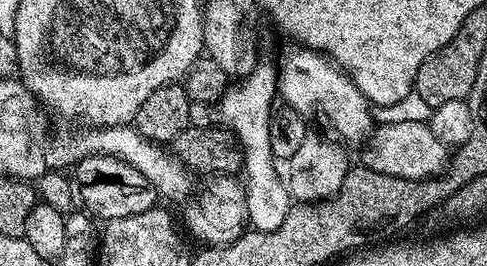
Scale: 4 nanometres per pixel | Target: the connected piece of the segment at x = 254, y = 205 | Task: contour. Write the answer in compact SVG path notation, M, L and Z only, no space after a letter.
M262 62L241 82L231 83L216 105L216 112L222 115L221 123L233 132L242 147L247 218L249 223L261 232L276 230L276 226L284 222L288 210L292 207L290 192L286 188L286 181L274 159L269 142L272 113L270 103L276 100L277 90L278 82L271 65L269 68L266 62Z

